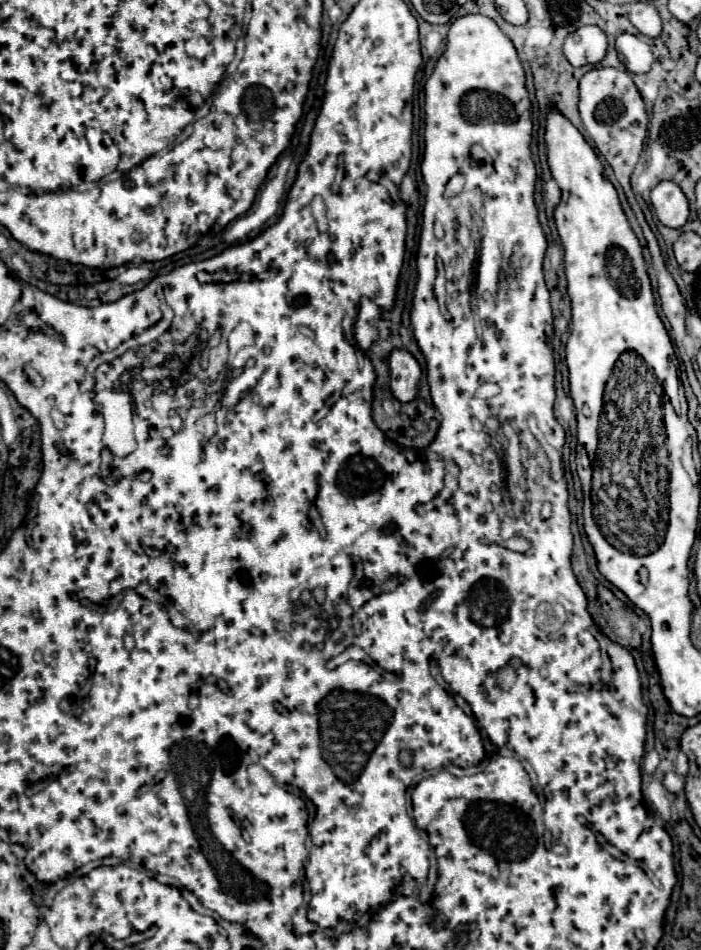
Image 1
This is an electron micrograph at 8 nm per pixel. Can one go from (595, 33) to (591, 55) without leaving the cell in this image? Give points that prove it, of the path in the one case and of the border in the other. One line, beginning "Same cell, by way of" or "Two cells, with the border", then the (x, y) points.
Same cell, by way of (593, 44)

